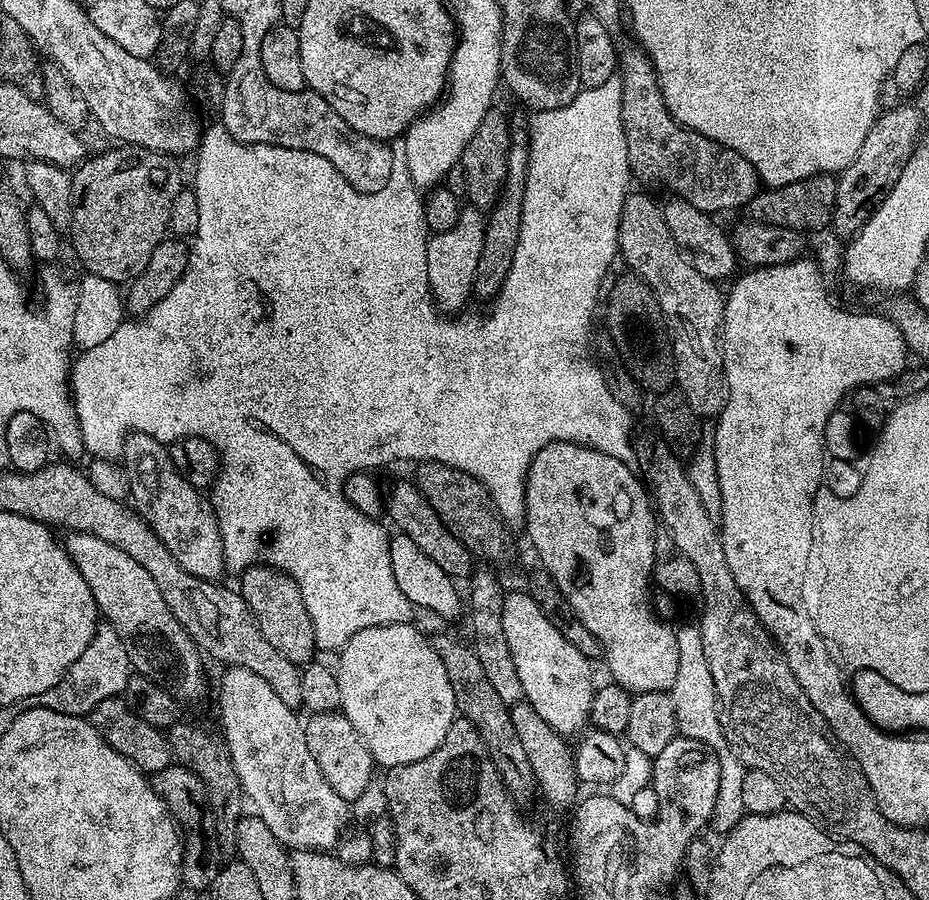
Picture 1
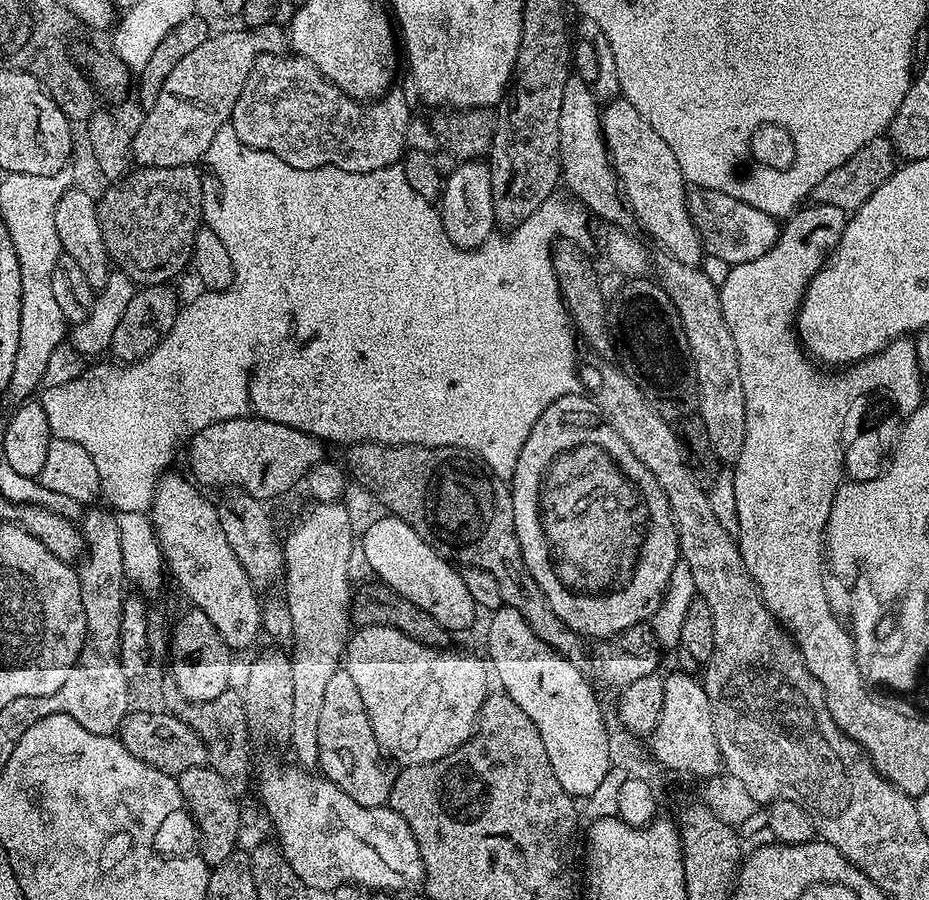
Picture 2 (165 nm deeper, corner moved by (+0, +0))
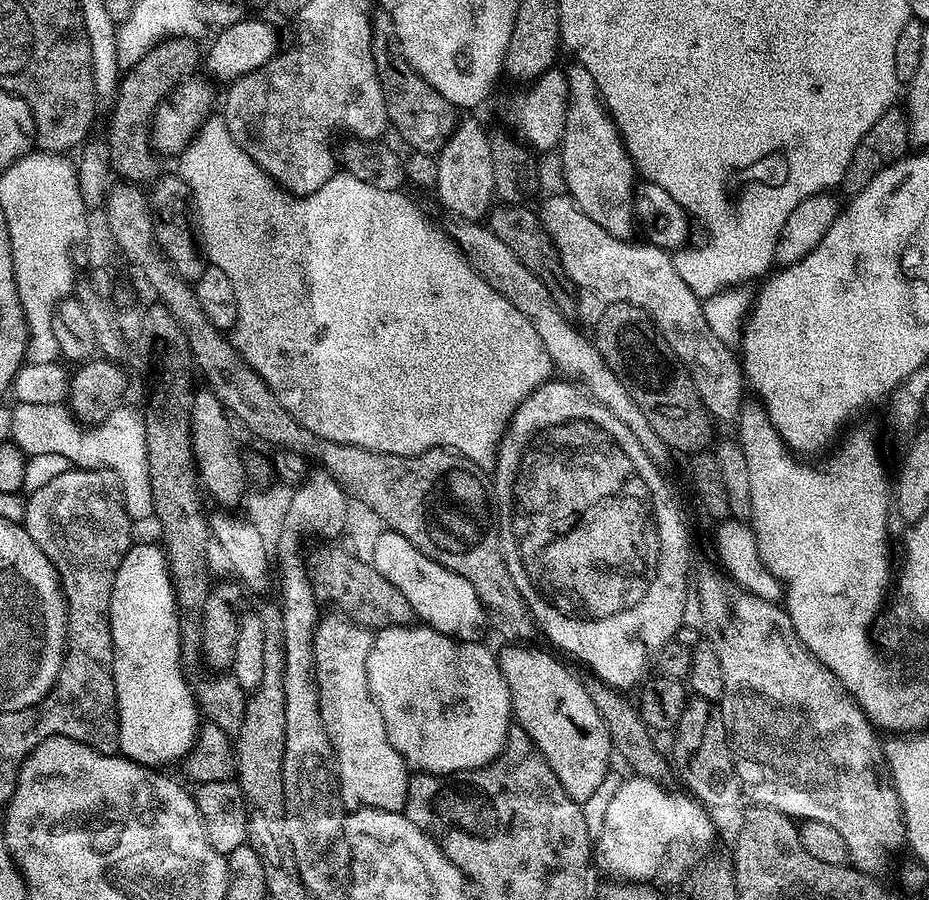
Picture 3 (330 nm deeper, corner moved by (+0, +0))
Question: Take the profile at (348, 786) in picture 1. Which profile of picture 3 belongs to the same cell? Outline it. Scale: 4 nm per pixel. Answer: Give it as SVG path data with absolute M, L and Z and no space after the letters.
M321 615L312 630L312 670L316 673L317 704L320 707L322 726L330 738L332 755L336 762L336 782L340 785L340 801L345 809L375 810L376 812L403 812L410 769L407 762L394 750L382 722L382 710L372 697L366 678L366 658L370 654L373 633L346 616Z

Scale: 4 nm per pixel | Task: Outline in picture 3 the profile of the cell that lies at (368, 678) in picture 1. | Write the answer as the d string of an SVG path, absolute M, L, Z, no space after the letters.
M405 626L402 628L381 628L373 635L370 654L366 658L366 678L372 691L374 702L378 710L382 710L382 722L386 722L386 734L402 754L409 769L416 772L430 772L433 776L450 776L453 772L469 772L475 768L486 766L504 748L508 741L508 729L513 727L514 717L512 715L512 699L510 690L506 686L506 678L500 669L500 662L497 653L491 652L480 642L466 642L463 645L455 644L454 640L445 640L441 632L425 632L420 626Z

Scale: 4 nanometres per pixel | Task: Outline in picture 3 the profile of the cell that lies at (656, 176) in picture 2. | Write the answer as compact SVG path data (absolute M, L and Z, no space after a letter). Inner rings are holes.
M579 62L566 68L568 109L564 123L564 184L580 209L597 220L612 236L627 237L634 228L634 165L624 149L624 139L600 99L600 91ZM629 204L629 205L628 205Z

